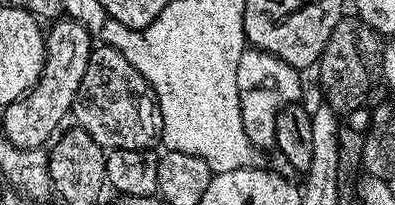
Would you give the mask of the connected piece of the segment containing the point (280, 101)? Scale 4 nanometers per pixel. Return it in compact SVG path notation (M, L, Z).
M248 46L241 53L241 61L237 69L239 112L243 118L247 136L251 138L256 148L275 147L275 126L281 109L285 109L290 103L298 103L304 98L303 79L299 75L302 74L296 68L281 61L275 55L270 55L267 51L258 51L255 47Z

